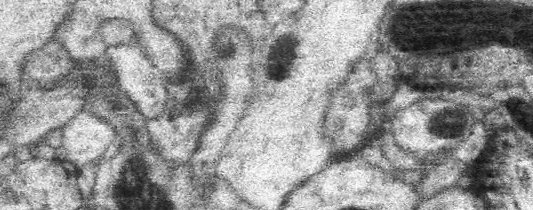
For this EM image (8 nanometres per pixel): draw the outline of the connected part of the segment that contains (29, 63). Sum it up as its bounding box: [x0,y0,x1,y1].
[23,42,75,88]

